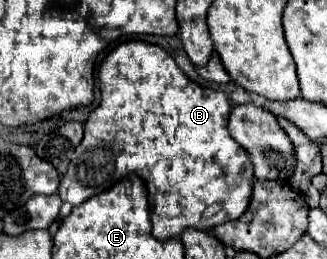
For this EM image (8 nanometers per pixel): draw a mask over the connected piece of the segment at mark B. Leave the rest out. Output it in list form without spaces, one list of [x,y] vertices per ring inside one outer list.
[[[140,40],[122,42],[114,48],[102,60],[98,76],[102,100],[100,106],[90,112],[84,124],[84,140],[74,150],[68,172],[60,178],[58,196],[62,202],[80,206],[88,198],[112,188],[126,174],[138,174],[148,186],[152,236],[156,240],[178,238],[182,230],[190,226],[210,230],[242,216],[246,204],[250,202],[254,176],[250,158],[226,132],[226,114],[230,114],[232,106],[224,92],[194,84],[184,76],[168,52]]]

